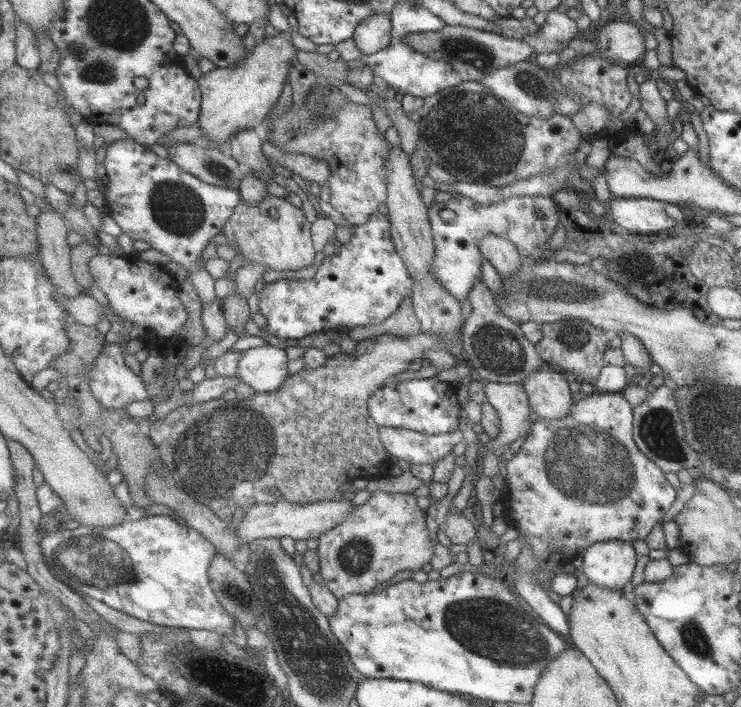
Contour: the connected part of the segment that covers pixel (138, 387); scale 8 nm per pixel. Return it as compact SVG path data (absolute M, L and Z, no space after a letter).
M106 343L102 355L88 371L92 391L106 409L125 409L129 404L150 398L140 374L127 366L119 343Z

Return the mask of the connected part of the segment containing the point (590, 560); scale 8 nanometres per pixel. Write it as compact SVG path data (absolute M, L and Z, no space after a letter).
M609 540L590 544L581 554L580 567L591 584L620 590L635 570L635 558L630 541Z

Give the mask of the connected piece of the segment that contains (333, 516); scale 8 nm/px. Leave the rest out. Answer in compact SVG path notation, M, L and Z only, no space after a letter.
M279 497L275 504L261 503L252 506L234 531L241 537L241 540L249 544L257 539L283 538L283 536L290 536L294 540L320 539L327 534L327 531L343 524L348 516L354 513L355 507L349 499L341 497L307 504L292 503L286 498Z

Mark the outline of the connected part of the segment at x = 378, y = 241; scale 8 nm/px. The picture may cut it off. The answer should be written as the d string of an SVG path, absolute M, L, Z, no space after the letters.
M375 211L367 224L354 226L351 240L343 244L336 255L323 259L312 279L280 279L260 287L260 312L267 318L271 334L279 339L292 338L308 343L315 332L347 332L357 326L377 324L390 319L406 300L411 301L409 290L413 290L413 278L406 271L406 263L402 256L395 250L389 218Z

